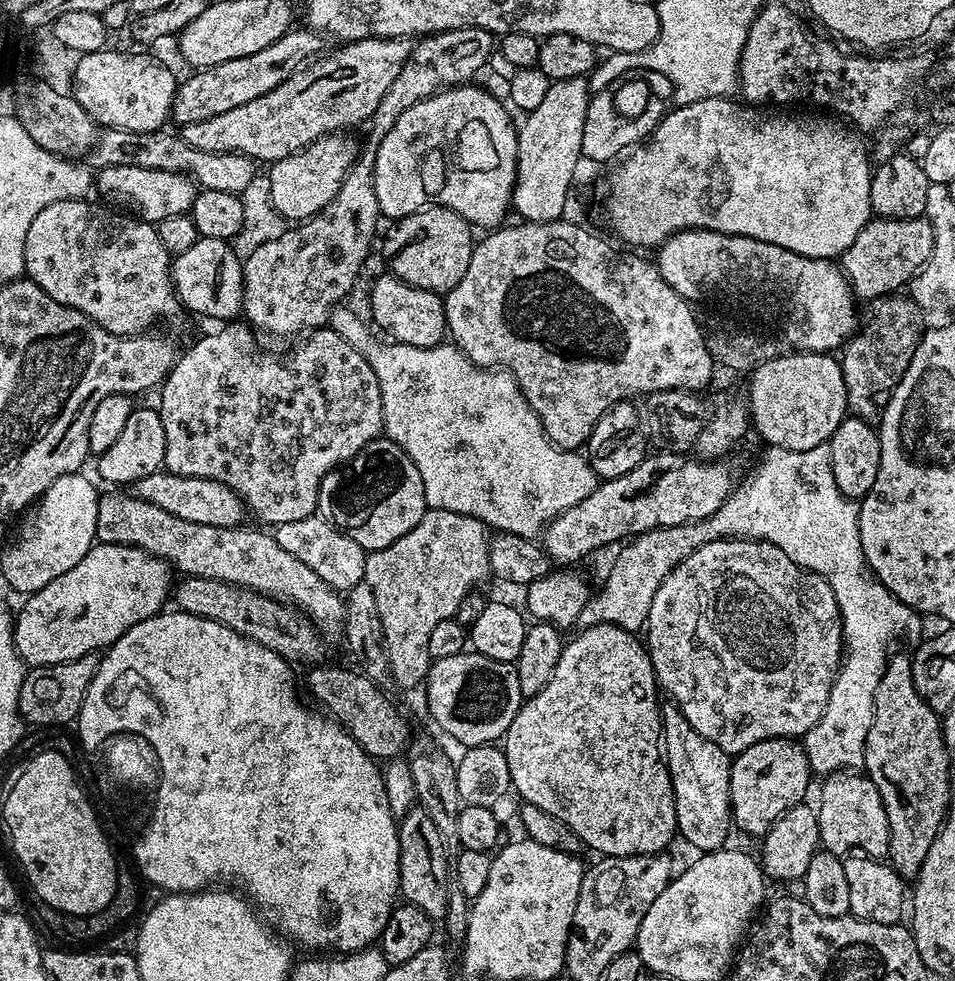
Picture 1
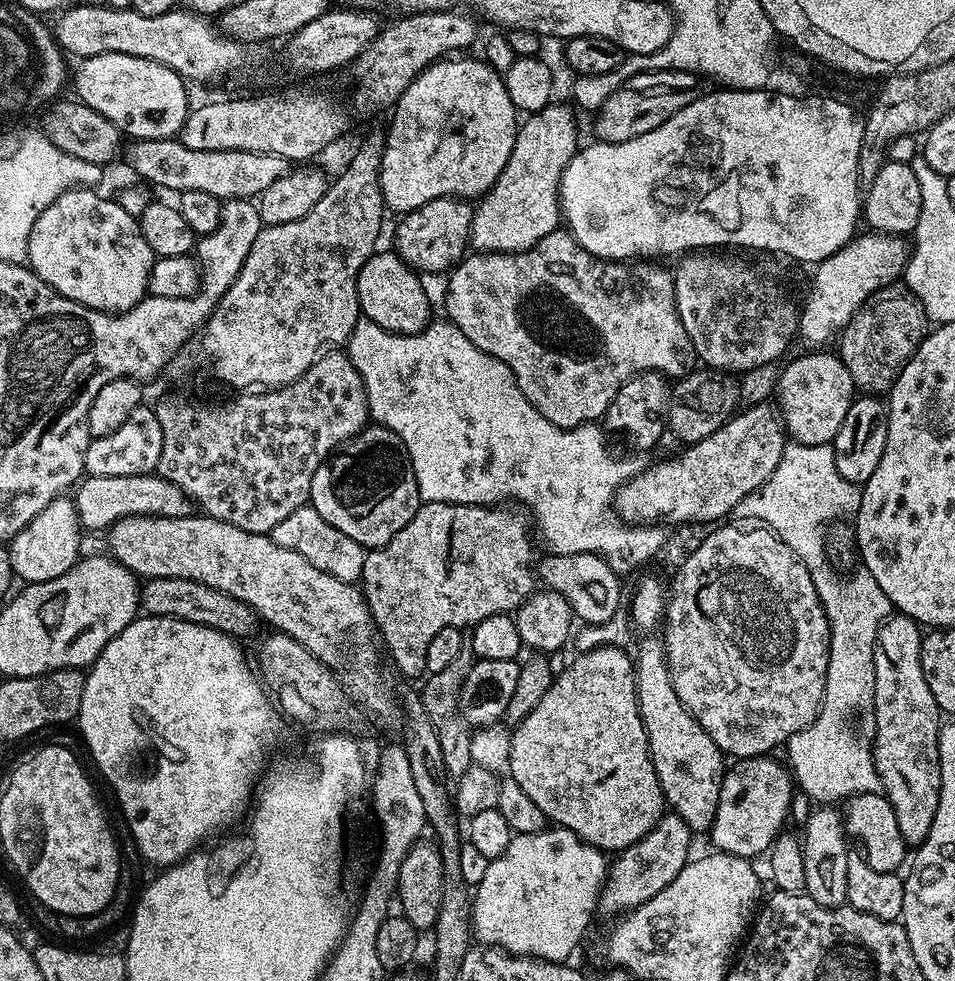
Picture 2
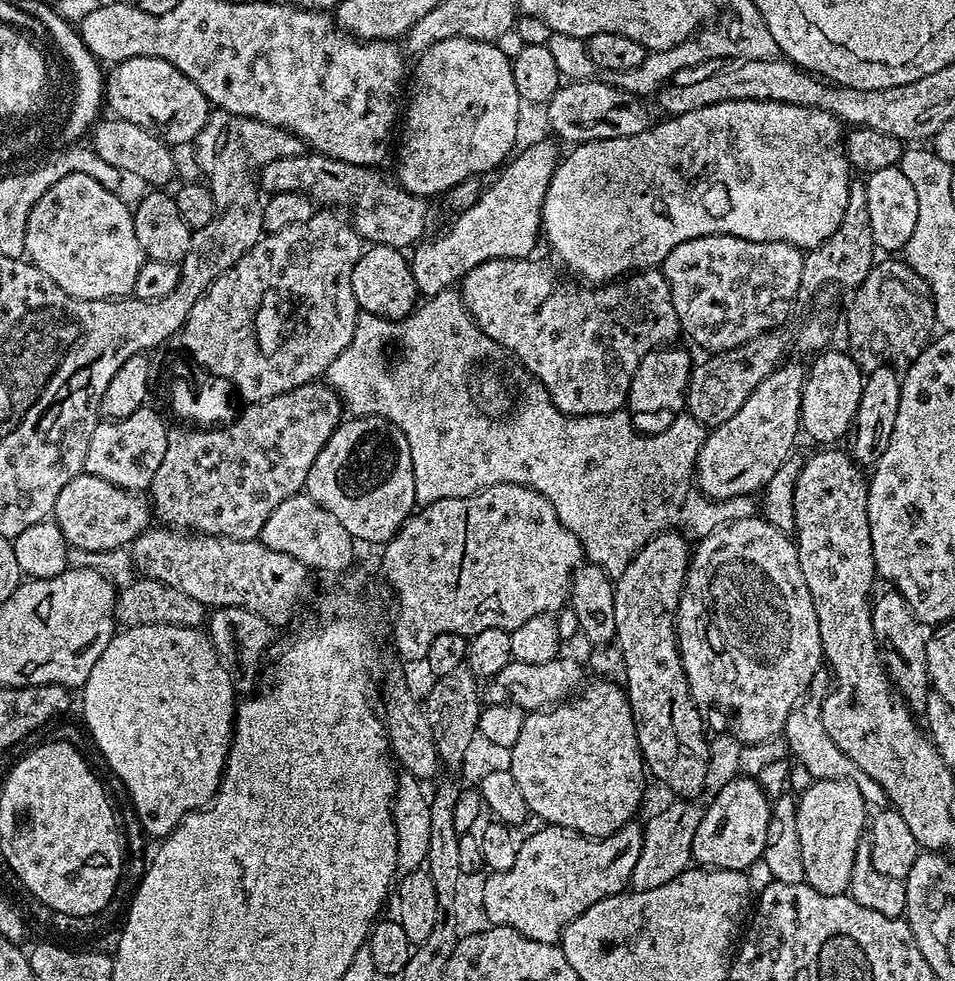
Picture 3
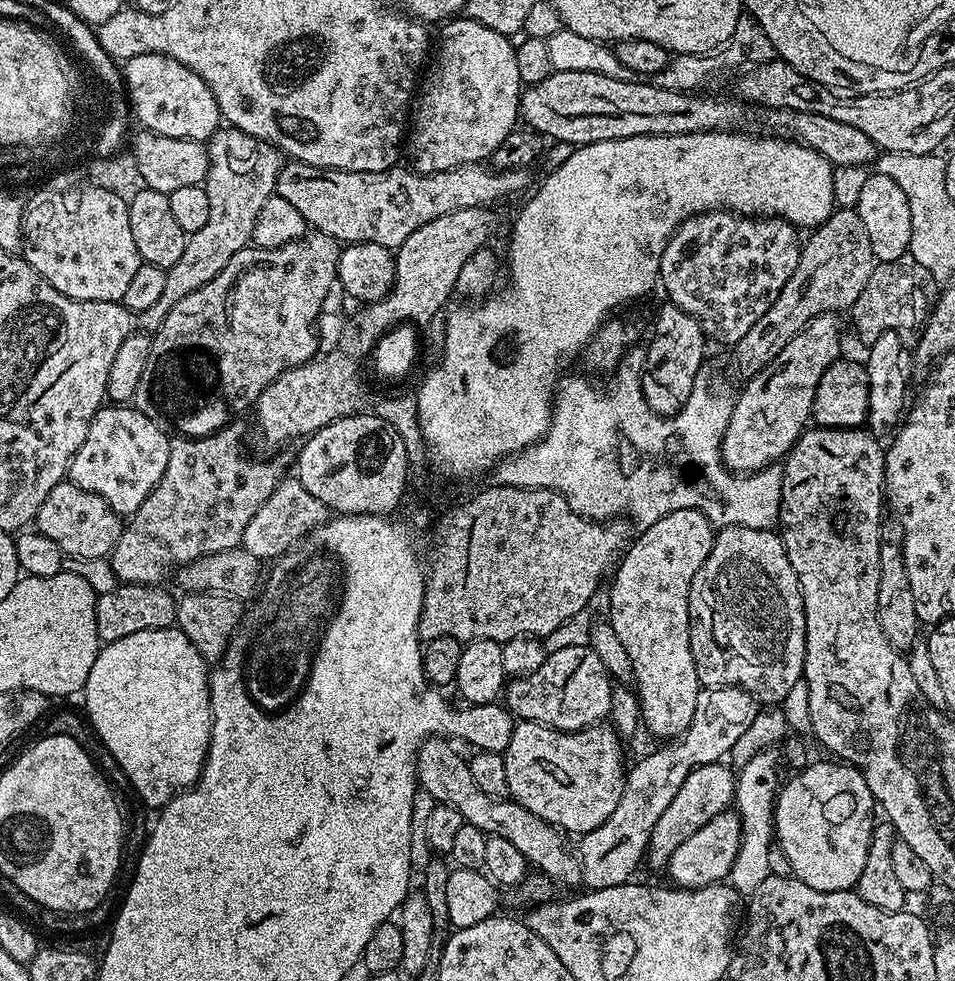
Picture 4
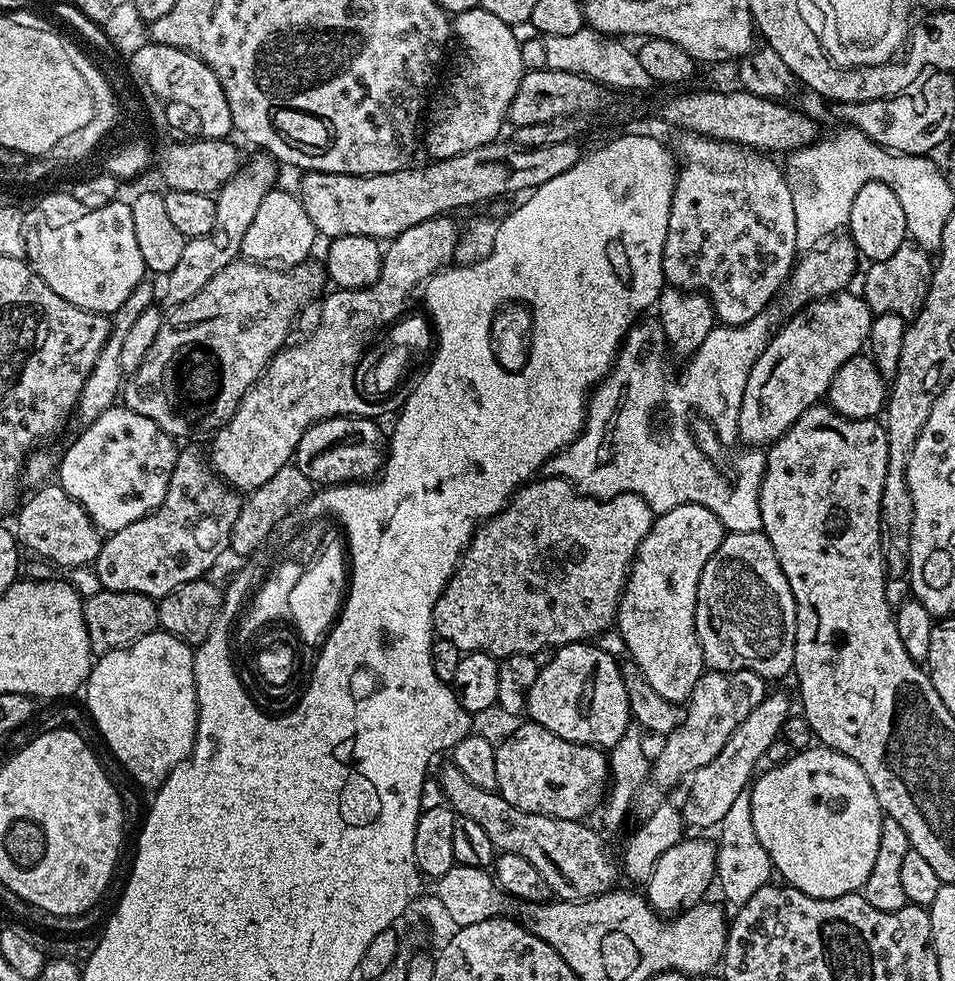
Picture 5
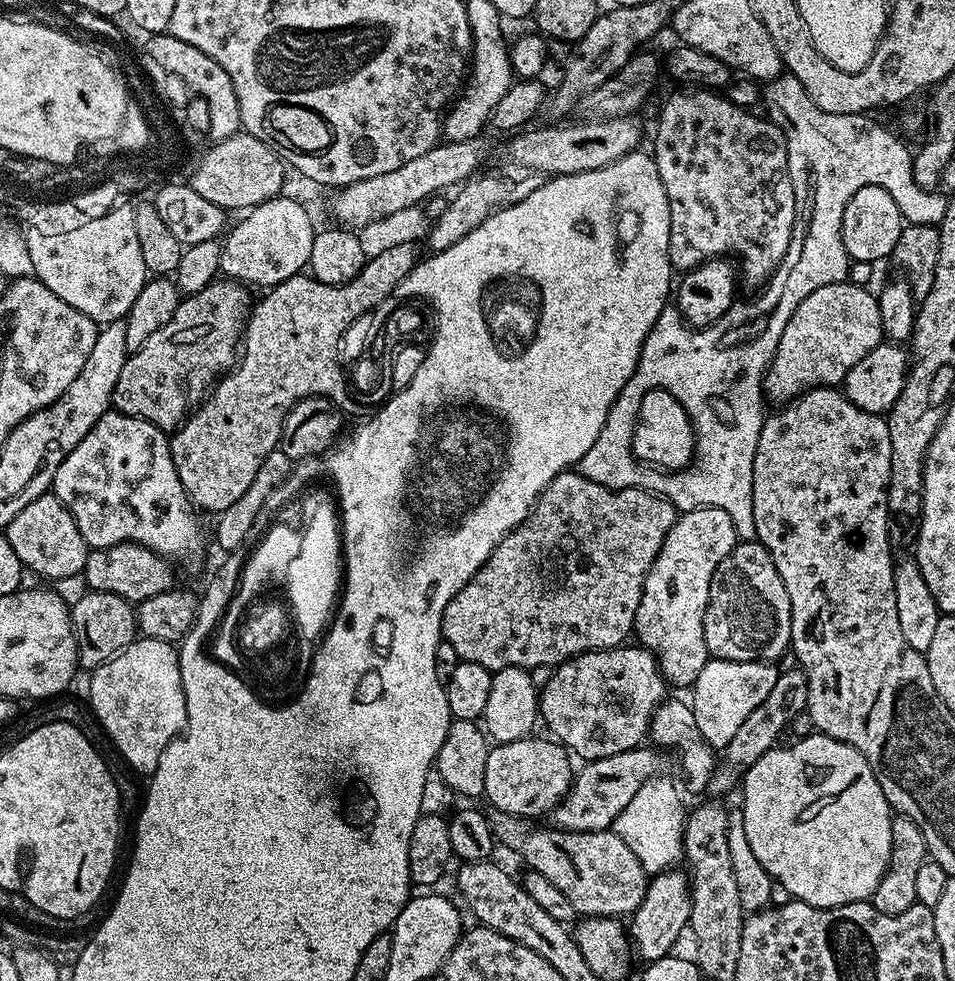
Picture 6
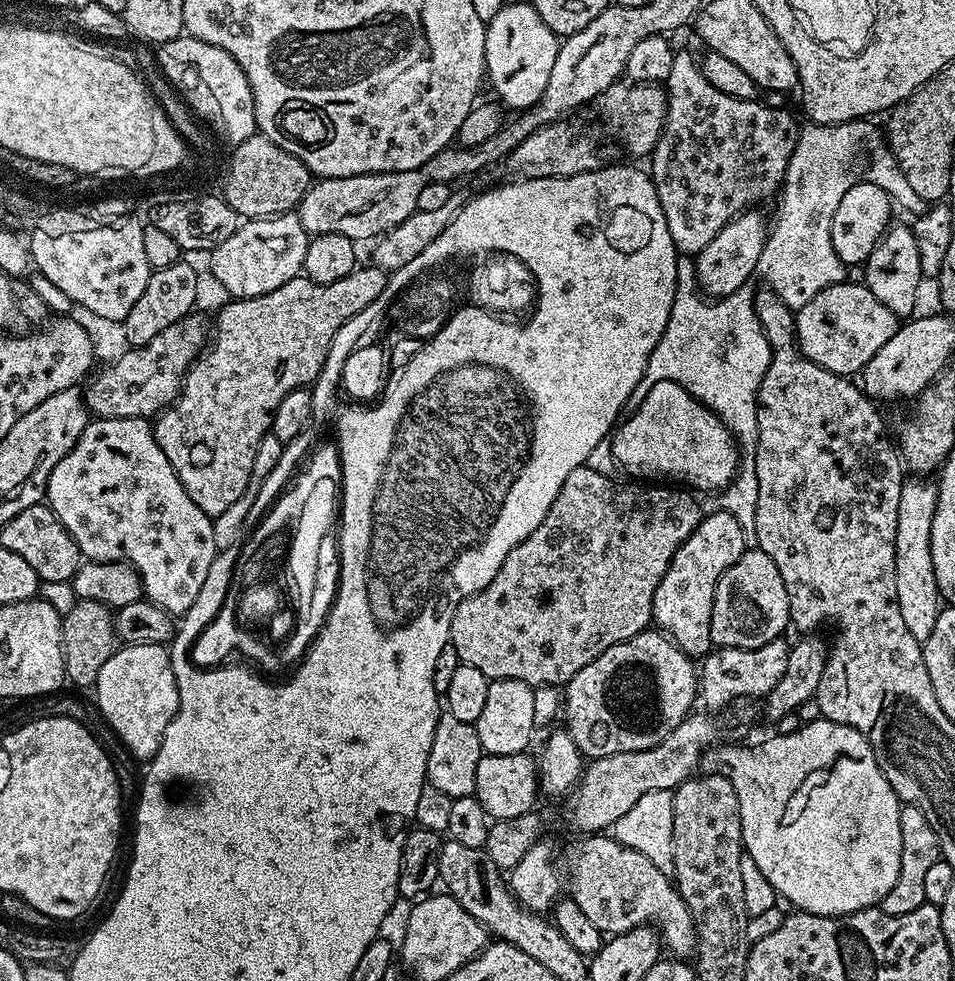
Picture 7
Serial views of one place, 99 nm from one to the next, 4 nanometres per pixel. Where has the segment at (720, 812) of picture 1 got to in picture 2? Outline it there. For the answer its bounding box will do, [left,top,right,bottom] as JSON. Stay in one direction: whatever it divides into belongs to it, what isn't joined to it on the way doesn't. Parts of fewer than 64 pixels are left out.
[634,639,726,833]

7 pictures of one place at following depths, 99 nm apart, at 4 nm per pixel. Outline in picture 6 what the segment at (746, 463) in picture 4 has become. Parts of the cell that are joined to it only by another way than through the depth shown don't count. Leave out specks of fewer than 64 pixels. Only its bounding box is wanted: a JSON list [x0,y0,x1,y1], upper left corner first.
[764,283,885,406]

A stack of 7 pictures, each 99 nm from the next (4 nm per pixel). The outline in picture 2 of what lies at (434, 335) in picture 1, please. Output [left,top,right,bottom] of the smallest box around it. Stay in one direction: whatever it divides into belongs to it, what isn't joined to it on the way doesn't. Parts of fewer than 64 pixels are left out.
[358,251,433,334]

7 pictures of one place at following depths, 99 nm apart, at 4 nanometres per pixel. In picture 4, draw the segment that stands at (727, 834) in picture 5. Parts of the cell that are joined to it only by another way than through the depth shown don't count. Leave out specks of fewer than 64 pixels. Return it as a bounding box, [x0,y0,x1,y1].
[728,748,780,896]

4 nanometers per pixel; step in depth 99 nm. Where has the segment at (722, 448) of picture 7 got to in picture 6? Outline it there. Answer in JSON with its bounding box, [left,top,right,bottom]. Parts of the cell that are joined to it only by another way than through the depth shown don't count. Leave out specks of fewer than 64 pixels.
[632,388,696,472]

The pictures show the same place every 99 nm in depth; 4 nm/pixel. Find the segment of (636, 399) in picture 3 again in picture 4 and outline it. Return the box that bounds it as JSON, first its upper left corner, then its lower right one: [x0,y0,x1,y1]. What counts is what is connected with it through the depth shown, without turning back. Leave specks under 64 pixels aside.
[642,302,706,416]

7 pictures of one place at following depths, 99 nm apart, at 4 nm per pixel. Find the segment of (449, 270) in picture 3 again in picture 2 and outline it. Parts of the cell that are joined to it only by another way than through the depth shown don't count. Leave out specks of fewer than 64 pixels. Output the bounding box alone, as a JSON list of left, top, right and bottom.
[470,102,578,252]

